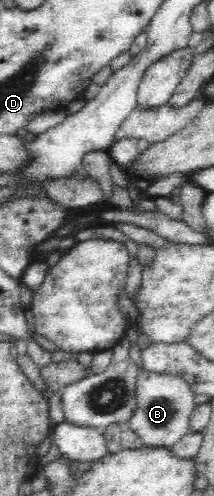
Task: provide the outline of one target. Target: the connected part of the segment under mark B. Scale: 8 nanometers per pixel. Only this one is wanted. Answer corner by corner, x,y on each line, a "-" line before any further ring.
138,370
136,376
136,408
128,418
126,428
136,433
144,447
171,447
193,432
190,428
191,412
198,406
196,393
181,376
167,372

